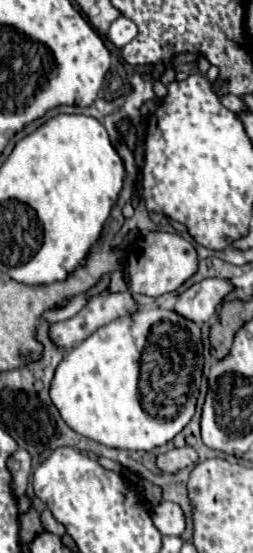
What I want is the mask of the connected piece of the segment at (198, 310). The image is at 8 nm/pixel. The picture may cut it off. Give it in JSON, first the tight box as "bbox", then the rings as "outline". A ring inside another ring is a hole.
{"bbox":[173,278,233,322],"outline":[[[205,278],[193,286],[189,286],[187,290],[183,290],[177,298],[177,304],[173,306],[173,310],[177,314],[181,314],[187,320],[193,322],[209,322],[215,312],[217,306],[223,302],[223,298],[227,296],[227,292],[231,292],[233,286],[227,280],[219,280],[219,278]]]}

